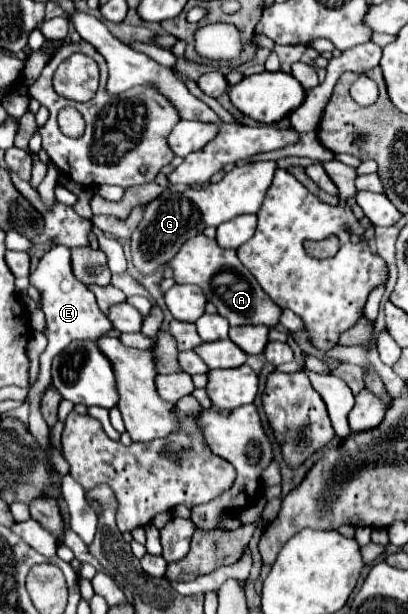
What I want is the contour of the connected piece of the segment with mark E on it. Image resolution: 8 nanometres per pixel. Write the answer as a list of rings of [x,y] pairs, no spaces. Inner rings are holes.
[[[55,246],[53,250],[49,250],[41,260],[37,270],[31,274],[31,286],[37,288],[39,296],[41,296],[41,310],[45,314],[45,336],[47,336],[47,348],[41,354],[41,372],[39,372],[39,380],[37,384],[29,390],[29,398],[31,398],[31,416],[29,416],[29,430],[31,434],[37,438],[37,442],[41,444],[41,448],[47,448],[47,424],[41,418],[39,412],[39,402],[41,402],[41,392],[49,388],[51,384],[51,362],[53,358],[67,348],[73,340],[97,340],[103,334],[107,334],[113,326],[109,322],[109,318],[99,310],[97,302],[95,302],[95,294],[81,282],[75,280],[73,272],[71,272],[71,254],[65,246]]]

